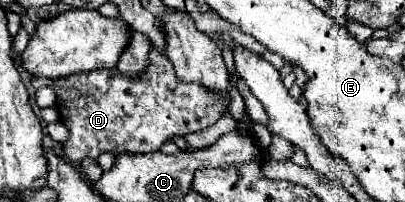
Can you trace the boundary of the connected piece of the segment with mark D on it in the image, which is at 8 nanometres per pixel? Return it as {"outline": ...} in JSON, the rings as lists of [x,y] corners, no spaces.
{"outline":[[[150,45],[150,63],[140,75],[124,75],[114,69],[94,69],[88,73],[74,73],[52,81],[56,91],[56,109],[60,123],[70,131],[70,137],[62,143],[64,157],[70,163],[82,159],[98,159],[100,153],[154,153],[162,143],[174,135],[188,135],[202,131],[216,123],[228,109],[228,101],[220,101],[210,89],[202,89],[198,83],[180,83],[174,67],[164,53],[158,53]]]}

